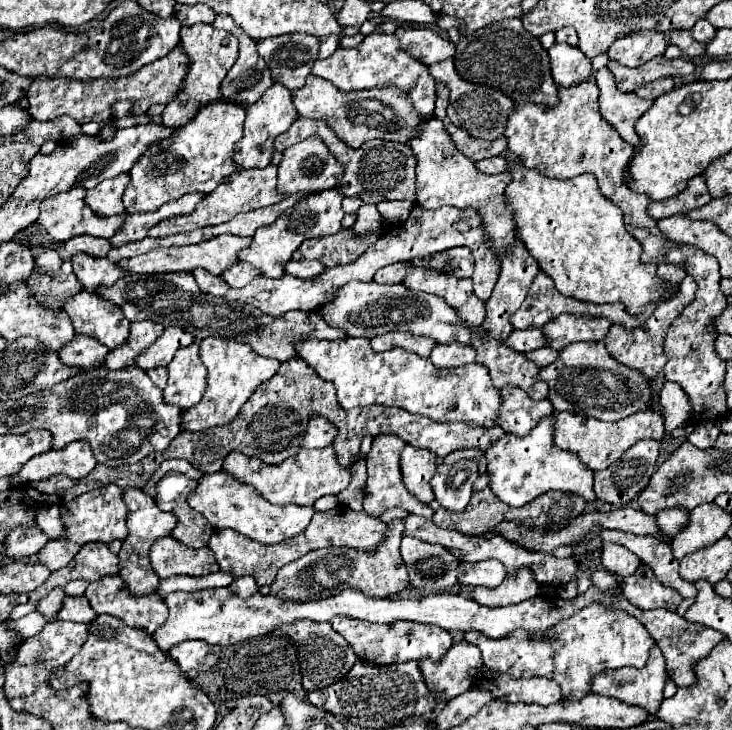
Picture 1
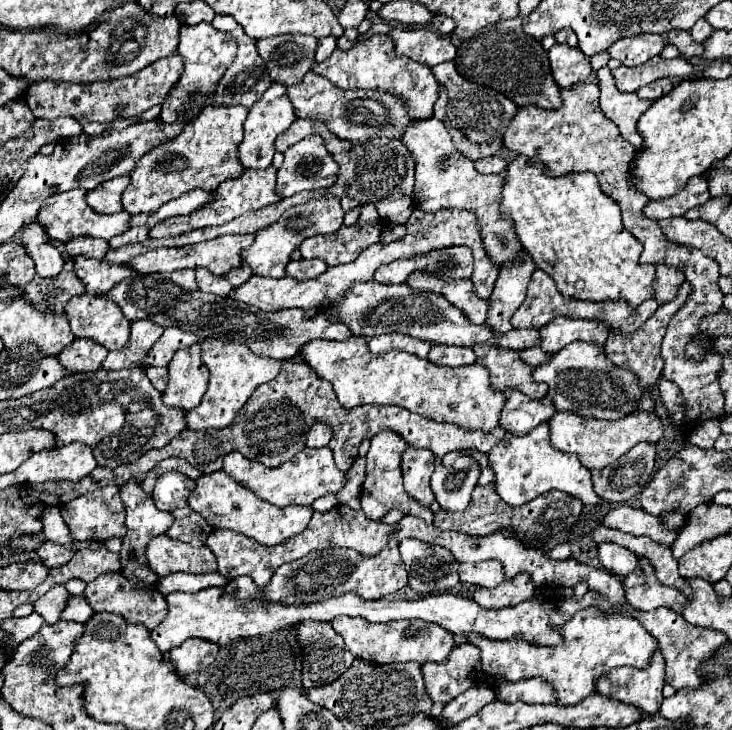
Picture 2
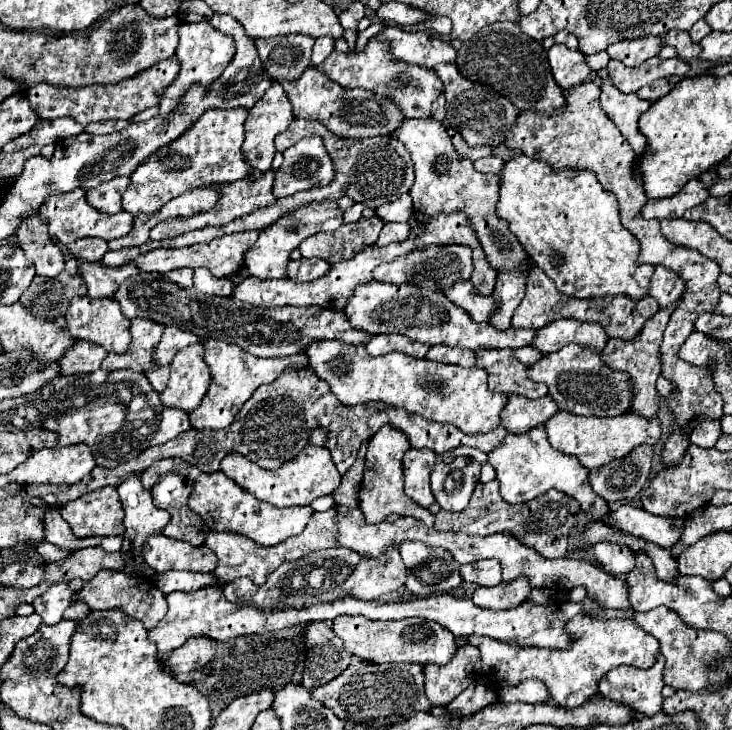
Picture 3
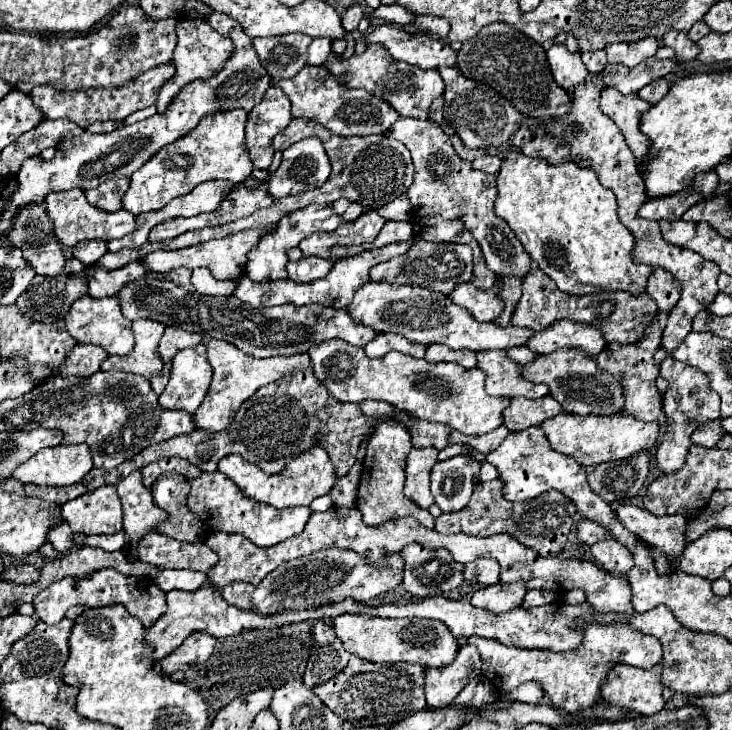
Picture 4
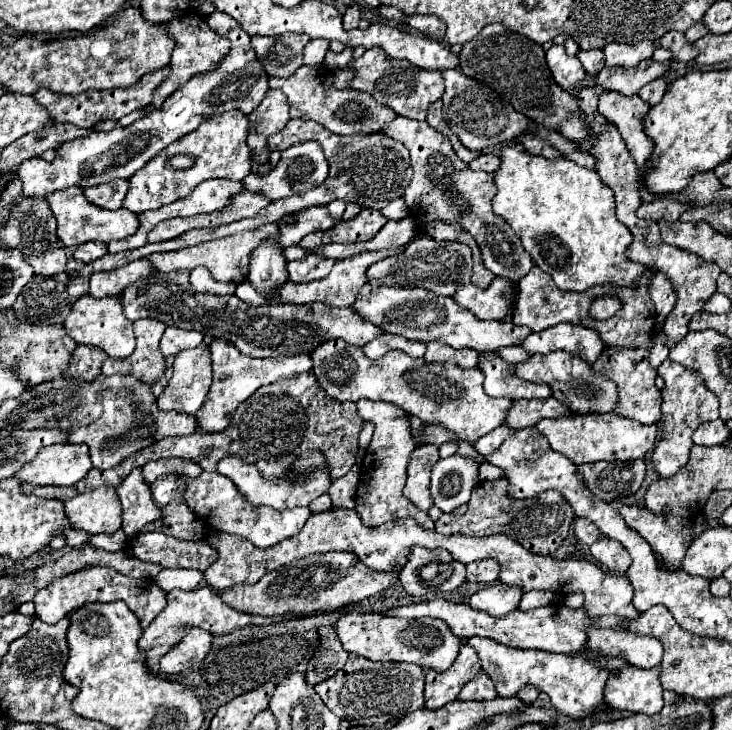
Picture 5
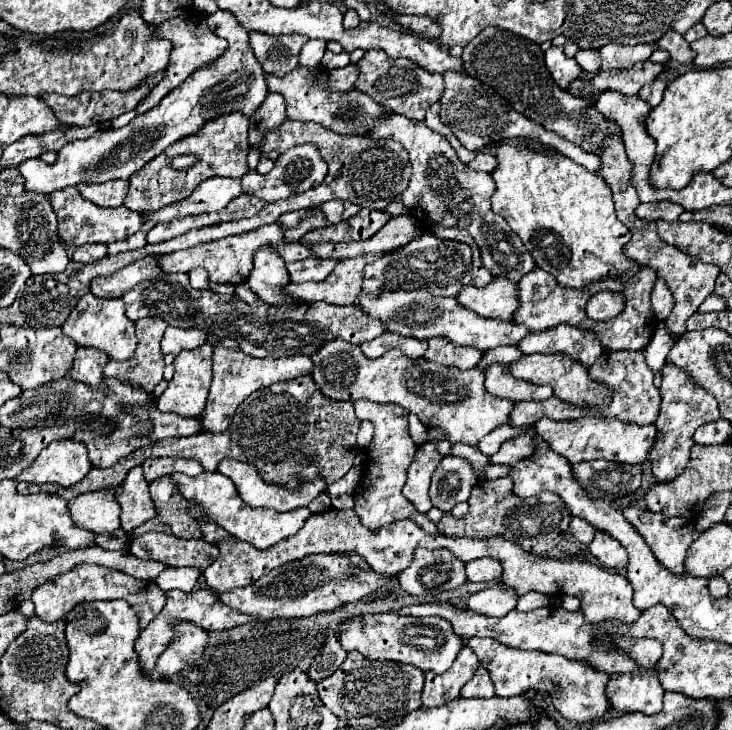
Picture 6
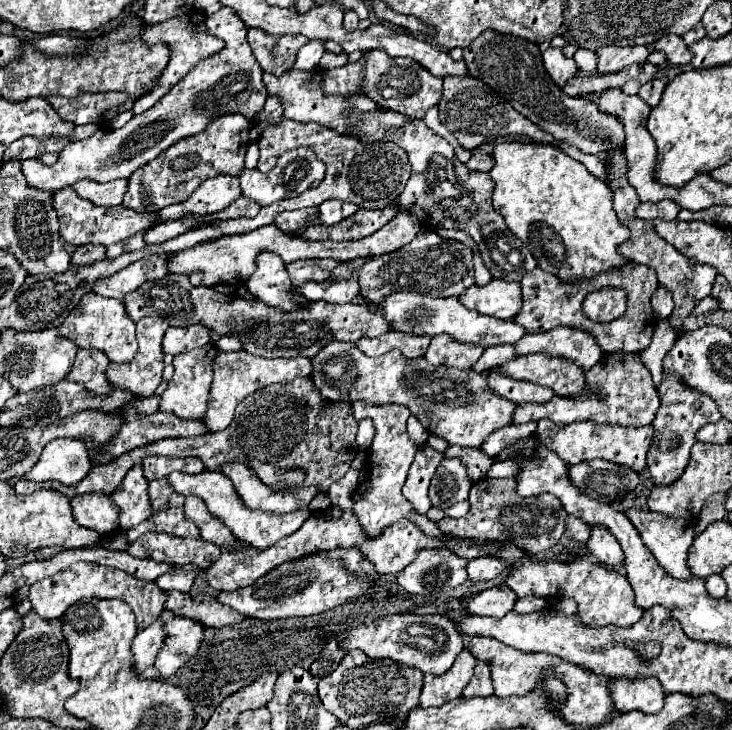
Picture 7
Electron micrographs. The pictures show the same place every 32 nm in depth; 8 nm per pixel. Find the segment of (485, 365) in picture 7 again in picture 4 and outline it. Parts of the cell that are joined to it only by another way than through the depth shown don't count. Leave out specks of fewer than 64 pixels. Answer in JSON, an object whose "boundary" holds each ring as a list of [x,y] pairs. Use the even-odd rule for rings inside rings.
{"boundary":[[[522,346],[522,348],[510,348],[508,354],[510,354],[510,358],[514,358],[514,362],[518,360],[520,364],[528,364],[528,362],[532,362],[532,360],[538,356],[536,352],[528,350],[528,346]]]}

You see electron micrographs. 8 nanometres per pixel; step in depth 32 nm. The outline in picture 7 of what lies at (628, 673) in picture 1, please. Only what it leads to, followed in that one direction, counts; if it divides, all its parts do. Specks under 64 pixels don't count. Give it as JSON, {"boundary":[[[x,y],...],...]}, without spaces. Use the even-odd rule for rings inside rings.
{"boundary":[[[614,678],[608,682],[610,698],[618,712],[640,710],[646,714],[654,714],[662,710],[664,690],[658,678]]]}

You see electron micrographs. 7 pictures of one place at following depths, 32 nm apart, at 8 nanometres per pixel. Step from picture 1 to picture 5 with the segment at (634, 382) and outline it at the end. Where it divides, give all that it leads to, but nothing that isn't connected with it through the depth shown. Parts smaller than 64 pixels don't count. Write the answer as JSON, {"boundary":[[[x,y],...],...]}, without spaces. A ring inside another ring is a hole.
{"boundary":[[[556,350],[552,354],[534,354],[528,362],[516,364],[516,374],[534,384],[548,384],[552,396],[576,414],[606,414],[616,408],[618,386],[604,374],[596,374],[592,364],[578,354]]]}

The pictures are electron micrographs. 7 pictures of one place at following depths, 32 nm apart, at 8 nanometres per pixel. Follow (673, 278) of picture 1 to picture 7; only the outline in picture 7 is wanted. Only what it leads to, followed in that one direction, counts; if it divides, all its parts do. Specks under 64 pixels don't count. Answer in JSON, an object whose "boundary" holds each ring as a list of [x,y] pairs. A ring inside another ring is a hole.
{"boundary":[[[660,284],[656,288],[656,292],[652,294],[652,308],[654,308],[656,318],[668,318],[672,312],[672,296]]]}

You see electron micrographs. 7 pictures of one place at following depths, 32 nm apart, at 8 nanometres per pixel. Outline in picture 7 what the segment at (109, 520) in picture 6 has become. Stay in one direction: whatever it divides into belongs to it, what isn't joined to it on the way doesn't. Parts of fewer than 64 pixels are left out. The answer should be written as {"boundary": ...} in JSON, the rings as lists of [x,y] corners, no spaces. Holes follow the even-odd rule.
{"boundary":[[[82,494],[70,500],[74,520],[98,534],[110,534],[118,530],[118,506],[110,494]]]}

